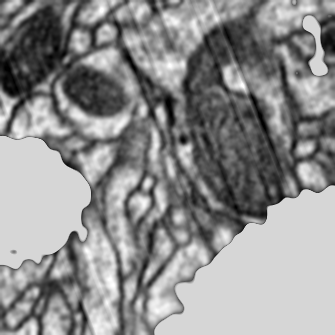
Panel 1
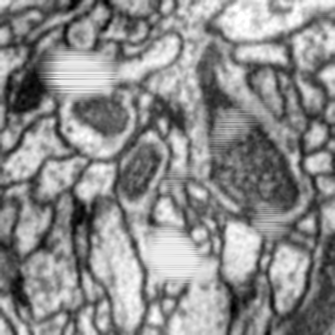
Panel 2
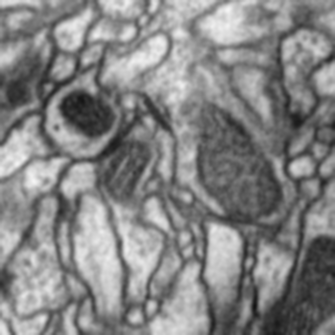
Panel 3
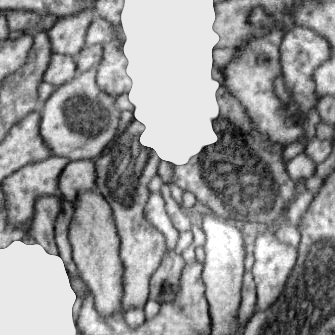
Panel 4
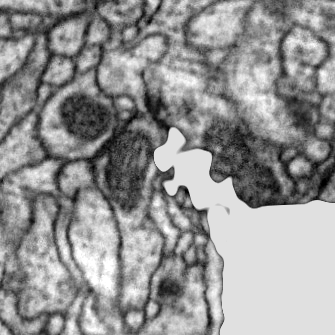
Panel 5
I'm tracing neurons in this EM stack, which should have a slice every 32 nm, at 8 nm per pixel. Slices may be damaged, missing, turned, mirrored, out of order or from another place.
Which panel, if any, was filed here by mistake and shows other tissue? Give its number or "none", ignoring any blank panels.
none

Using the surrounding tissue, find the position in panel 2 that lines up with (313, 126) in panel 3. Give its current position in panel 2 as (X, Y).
(326, 121)

